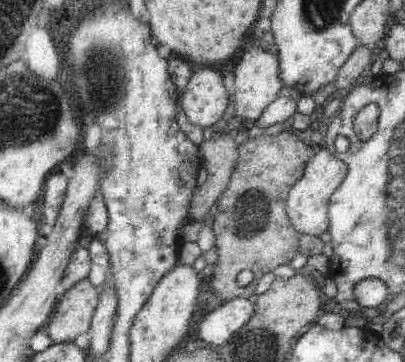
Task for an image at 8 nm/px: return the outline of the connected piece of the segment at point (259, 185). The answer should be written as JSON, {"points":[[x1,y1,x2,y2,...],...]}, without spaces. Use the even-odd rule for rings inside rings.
{"points":[[287,131,273,136,262,134,258,138,246,140,237,147,239,158,234,166,228,187,218,200,212,215,215,247,218,259,214,264,214,279,212,294,227,303,234,298,249,299,255,294,257,283,264,274,273,272,280,265,290,265,292,259,299,253,300,232,292,228,286,216,286,200,292,186,303,176,308,162,315,152,314,146,308,146,300,138],[244,270,250,270,254,275,253,282,245,288,238,286,237,276]]}

